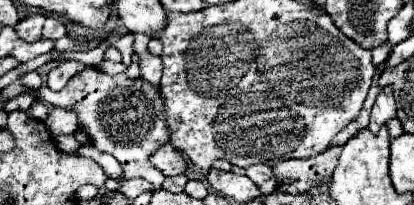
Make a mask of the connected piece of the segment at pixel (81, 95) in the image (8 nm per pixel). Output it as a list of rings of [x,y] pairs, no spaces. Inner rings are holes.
[[[86,68],[84,72],[76,74],[60,92],[42,87],[36,94],[40,94],[42,100],[52,106],[74,110],[92,144],[98,150],[112,154],[122,164],[126,178],[146,178],[156,188],[162,188],[164,174],[150,164],[150,154],[170,140],[164,116],[164,100],[158,88],[150,86],[142,78],[130,80],[126,74],[108,76],[96,68]]]

